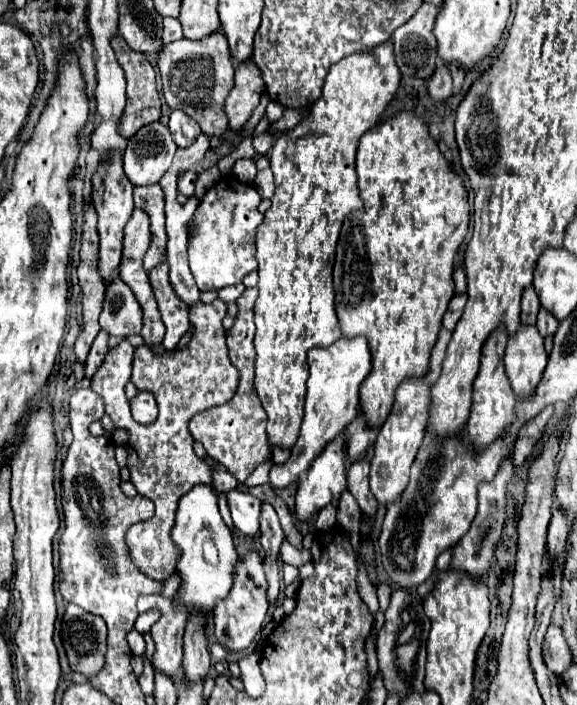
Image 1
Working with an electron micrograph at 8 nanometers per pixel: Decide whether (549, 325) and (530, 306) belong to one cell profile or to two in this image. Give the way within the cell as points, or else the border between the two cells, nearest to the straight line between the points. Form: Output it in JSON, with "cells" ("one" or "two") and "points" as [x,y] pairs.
{"cells":"two","points":[[536,325],[539,310],[542,307]]}

